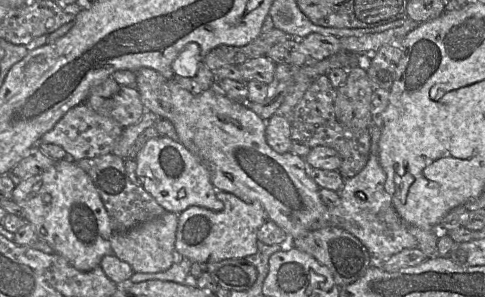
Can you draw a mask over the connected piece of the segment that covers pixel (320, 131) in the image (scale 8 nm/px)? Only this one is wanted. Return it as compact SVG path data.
M328 75L318 77L293 109L291 138L310 148L327 146L336 150L342 160L338 171L347 179L357 175L366 166L371 139L369 129L350 130L338 122L334 112L335 94L336 89L331 85Z

